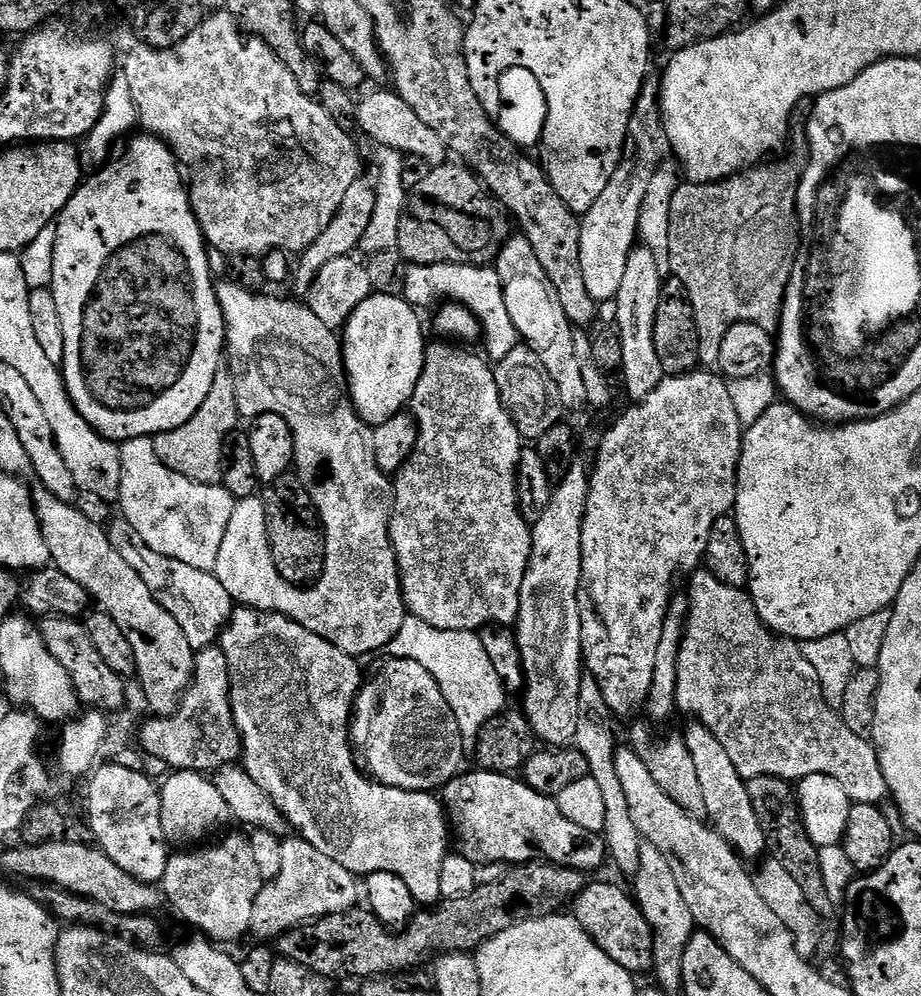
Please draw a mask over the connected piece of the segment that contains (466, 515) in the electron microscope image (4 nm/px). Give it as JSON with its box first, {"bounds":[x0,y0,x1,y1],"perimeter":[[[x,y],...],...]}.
{"bounds":[390,342,532,633],"perimeter":[[[452,342],[436,343],[440,344],[429,343],[425,347],[422,374],[418,378],[418,386],[414,386],[414,394],[410,401],[410,411],[418,426],[418,442],[414,446],[414,454],[410,454],[410,458],[394,476],[396,497],[390,518],[390,538],[394,546],[396,565],[400,568],[400,585],[404,591],[405,609],[438,630],[479,633],[480,629],[488,624],[515,625],[518,618],[522,582],[526,578],[532,553],[532,529],[524,515],[520,513],[516,493],[516,471],[522,451],[522,437],[498,394],[498,382],[493,365],[483,355],[475,356],[467,347],[457,346]]]}

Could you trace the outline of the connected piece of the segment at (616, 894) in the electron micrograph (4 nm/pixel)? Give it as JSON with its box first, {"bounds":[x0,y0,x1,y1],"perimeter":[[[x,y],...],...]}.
{"bounds":[574,883,654,974],"perimeter":[[[585,883],[584,888],[576,895],[574,901],[574,915],[576,921],[594,938],[618,966],[622,966],[627,972],[639,974],[639,972],[653,971],[654,962],[654,938],[650,922],[642,914],[639,904],[636,903],[631,891],[623,892],[616,884],[592,884]]]}

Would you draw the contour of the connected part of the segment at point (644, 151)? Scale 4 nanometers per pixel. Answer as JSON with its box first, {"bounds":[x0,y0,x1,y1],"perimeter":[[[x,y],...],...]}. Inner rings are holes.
{"bounds":[580,75,672,302],"perimeter":[[[649,75],[644,81],[642,90],[634,102],[634,110],[630,114],[628,139],[624,146],[624,158],[620,161],[618,170],[614,170],[614,178],[606,182],[606,190],[590,206],[588,212],[583,213],[580,220],[580,253],[582,254],[582,278],[586,281],[586,290],[590,298],[598,302],[615,301],[618,289],[622,287],[622,277],[626,275],[626,258],[630,258],[633,248],[637,247],[639,237],[639,216],[642,214],[646,194],[649,193],[650,182],[660,164],[669,159],[672,143],[666,134],[666,126],[660,109],[660,76]]]}

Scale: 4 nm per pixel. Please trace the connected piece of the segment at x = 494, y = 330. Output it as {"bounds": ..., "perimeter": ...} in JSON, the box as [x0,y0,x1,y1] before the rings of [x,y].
{"bounds":[403,264,521,362],"perimeter":[[[413,264],[406,270],[403,297],[417,310],[431,309],[444,301],[466,306],[478,318],[485,348],[483,351],[489,361],[498,362],[506,358],[506,354],[521,343],[518,330],[514,330],[514,322],[510,322],[510,314],[506,311],[506,298],[495,267],[478,264]]]}

